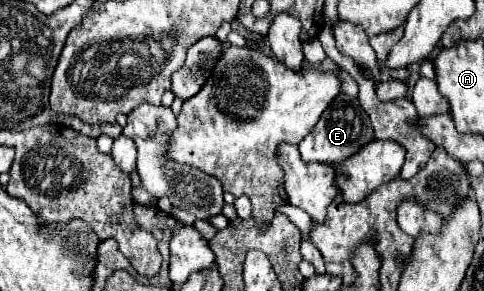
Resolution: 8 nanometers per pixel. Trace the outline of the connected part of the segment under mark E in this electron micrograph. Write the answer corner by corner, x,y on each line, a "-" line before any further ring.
339,93
339,97
335,97
335,101
325,109
319,123
299,143
299,153
301,153
303,161
307,161
307,163
331,165
331,163
345,161
347,157
353,157
361,147
365,147
373,139
375,139
375,131
373,131
371,119
367,117
367,113
363,113
359,99

